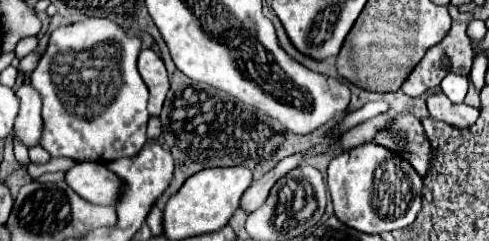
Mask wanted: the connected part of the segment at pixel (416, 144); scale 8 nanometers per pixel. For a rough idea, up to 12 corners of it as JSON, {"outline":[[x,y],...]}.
{"outline":[[395,114],[371,142],[407,158],[419,176],[431,144],[419,118]]}

